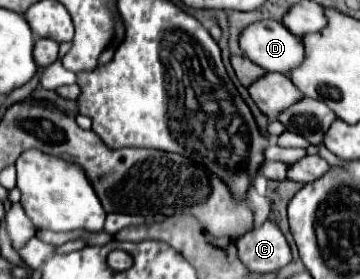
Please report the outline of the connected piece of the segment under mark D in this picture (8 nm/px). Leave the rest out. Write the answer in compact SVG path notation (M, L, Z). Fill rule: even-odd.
M272 20L248 26L240 36L240 46L252 62L278 74L290 74L306 58L302 38L294 36L284 24Z

